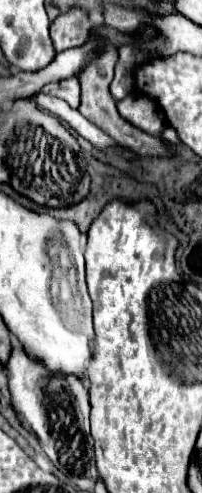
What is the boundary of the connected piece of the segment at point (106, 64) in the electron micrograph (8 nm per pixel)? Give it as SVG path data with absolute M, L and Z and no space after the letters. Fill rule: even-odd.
M107 48L101 58L97 58L97 62L91 62L89 66L85 66L85 70L79 74L81 80L81 104L79 104L79 112L93 122L97 128L101 128L105 134L109 134L117 144L141 154L141 156L159 156L159 154L167 154L169 150L159 142L159 138L135 128L133 124L129 124L127 120L123 120L115 108L115 100L109 94L109 84L113 80L113 68L117 64L117 50Z

